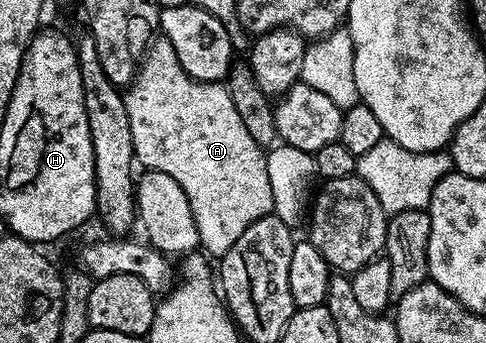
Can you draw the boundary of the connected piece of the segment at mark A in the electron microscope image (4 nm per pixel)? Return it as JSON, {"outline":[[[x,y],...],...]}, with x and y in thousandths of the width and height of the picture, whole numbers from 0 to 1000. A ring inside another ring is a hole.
{"outline":[[[315,114],[305,131],[280,224],[255,268],[267,394],[276,399],[278,475],[296,496],[337,499],[358,519],[358,531],[366,531],[366,542],[374,542],[374,554],[383,554],[383,577],[407,665],[412,723],[426,743],[457,752],[508,659],[560,618],[551,458],[545,434],[506,379],[467,254],[453,239],[401,233],[387,219],[370,190],[352,114],[329,114]]]}

